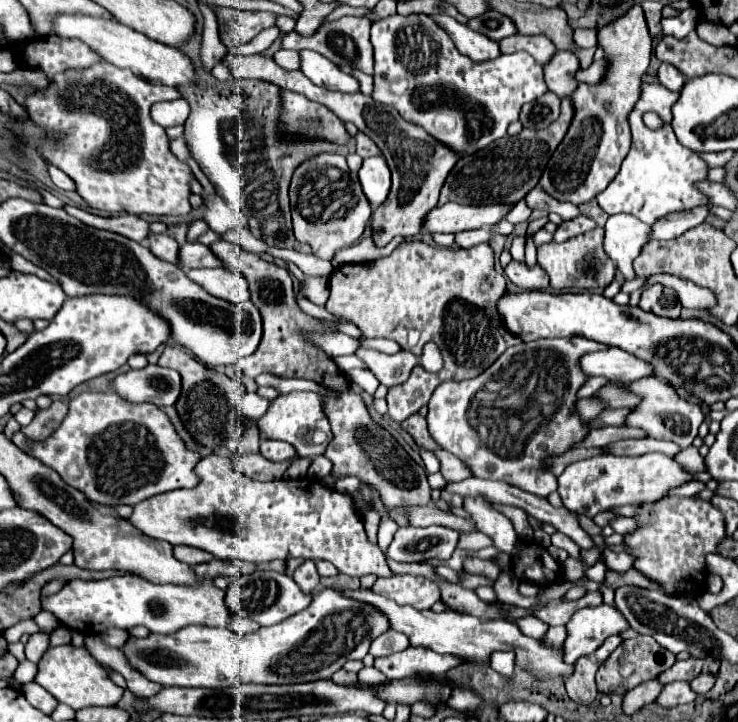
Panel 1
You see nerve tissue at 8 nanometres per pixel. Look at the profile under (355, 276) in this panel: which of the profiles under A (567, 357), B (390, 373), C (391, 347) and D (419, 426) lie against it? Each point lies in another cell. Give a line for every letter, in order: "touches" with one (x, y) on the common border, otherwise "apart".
A: touches (465, 379)
B: touches (403, 381)
C: touches (384, 338)
D: touches (408, 416)

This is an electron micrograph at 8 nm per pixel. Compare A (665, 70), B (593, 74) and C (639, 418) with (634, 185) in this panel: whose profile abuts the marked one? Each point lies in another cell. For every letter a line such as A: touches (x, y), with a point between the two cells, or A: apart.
A: touches (667, 87)
B: apart
C: apart

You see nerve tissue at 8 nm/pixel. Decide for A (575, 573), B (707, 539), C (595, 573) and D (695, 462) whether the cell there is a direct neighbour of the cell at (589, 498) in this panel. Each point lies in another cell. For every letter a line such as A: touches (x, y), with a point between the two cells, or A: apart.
A: apart
B: touches (653, 501)
C: apart
D: touches (681, 465)

